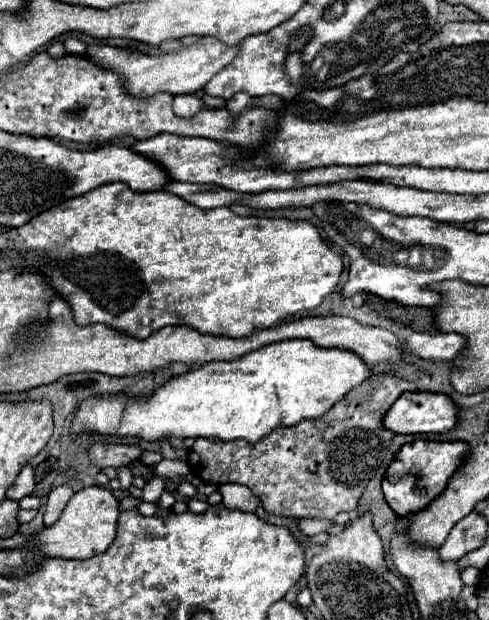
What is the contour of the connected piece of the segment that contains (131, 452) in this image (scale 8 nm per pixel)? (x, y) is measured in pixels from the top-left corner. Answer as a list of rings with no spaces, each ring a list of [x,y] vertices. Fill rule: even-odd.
[[[94,443],[90,447],[90,459],[98,465],[98,467],[126,467],[130,461],[138,459],[142,449],[138,445],[102,445],[102,443]]]

